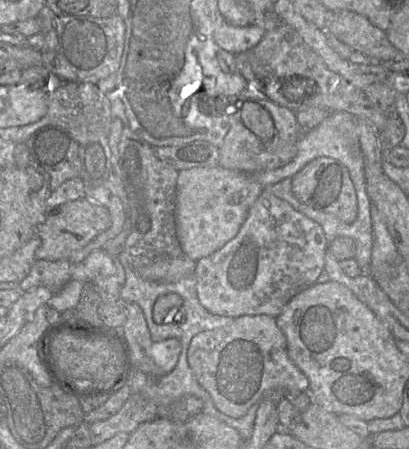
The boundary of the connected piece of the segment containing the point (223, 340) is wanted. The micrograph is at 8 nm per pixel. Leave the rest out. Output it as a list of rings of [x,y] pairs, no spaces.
[[[244,315],[237,317],[223,328],[200,332],[188,348],[189,366],[198,383],[208,392],[215,407],[223,414],[240,418],[248,409],[275,391],[309,392],[309,380],[291,361],[287,340],[277,325],[276,318],[268,315]]]

